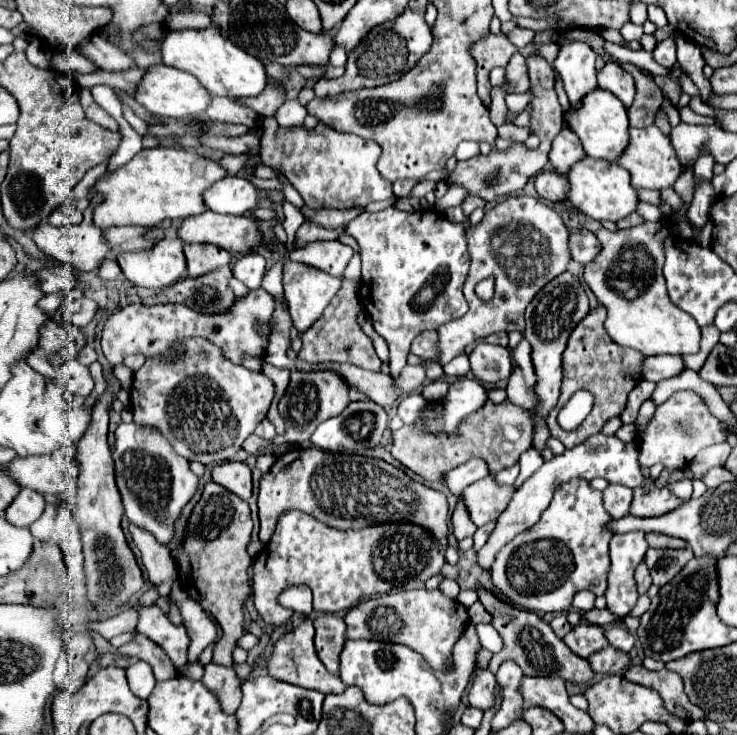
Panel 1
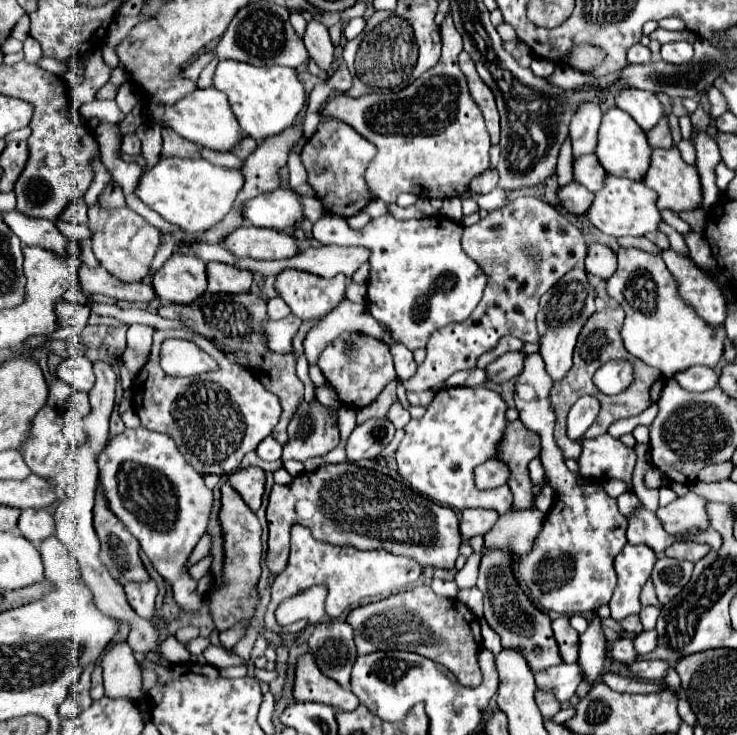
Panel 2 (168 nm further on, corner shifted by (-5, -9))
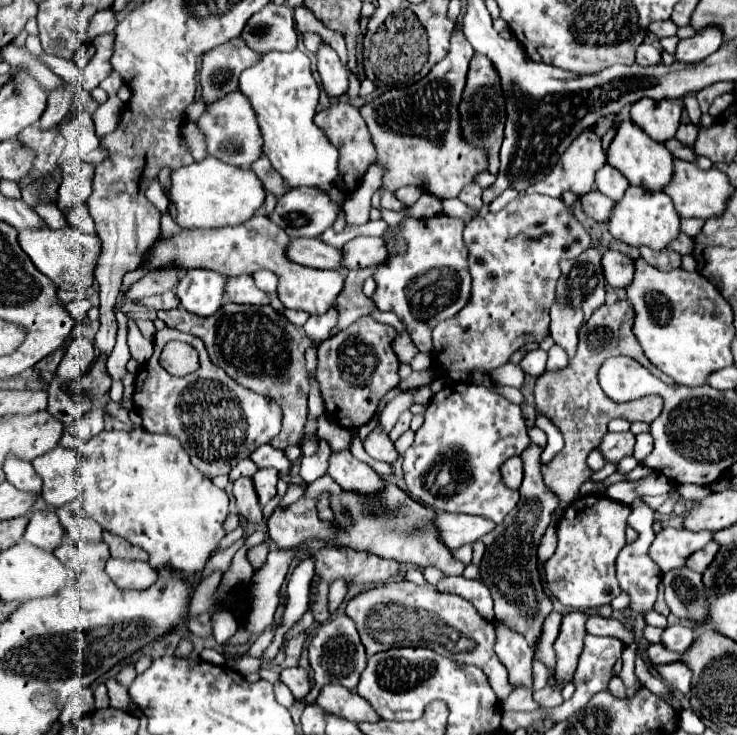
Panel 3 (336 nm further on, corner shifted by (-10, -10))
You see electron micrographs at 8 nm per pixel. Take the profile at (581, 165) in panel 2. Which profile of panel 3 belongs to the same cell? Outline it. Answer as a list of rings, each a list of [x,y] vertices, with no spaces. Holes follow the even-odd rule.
[[[604,164],[602,170],[598,170],[598,174],[596,174],[596,188],[616,202],[618,202],[618,198],[622,198],[622,194],[626,192],[628,186],[630,186],[630,182],[610,164]]]

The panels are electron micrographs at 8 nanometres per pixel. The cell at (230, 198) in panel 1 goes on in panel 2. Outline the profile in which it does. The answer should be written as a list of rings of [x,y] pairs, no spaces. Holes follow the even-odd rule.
[[[283,189],[265,193],[261,197],[255,197],[253,201],[247,201],[241,207],[241,215],[243,215],[243,221],[249,225],[277,229],[277,231],[291,227],[303,217],[299,195]]]

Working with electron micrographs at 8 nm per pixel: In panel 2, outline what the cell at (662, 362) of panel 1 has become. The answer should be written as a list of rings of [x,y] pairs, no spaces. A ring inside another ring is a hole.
[[[693,367],[685,369],[685,373],[675,373],[671,379],[675,379],[683,389],[689,391],[707,391],[717,385],[717,373],[709,367]]]

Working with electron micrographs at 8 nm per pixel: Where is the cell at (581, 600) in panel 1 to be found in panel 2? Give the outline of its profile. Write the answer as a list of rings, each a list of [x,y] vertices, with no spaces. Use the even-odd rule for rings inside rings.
[[[595,613],[595,617],[593,617],[593,621],[589,623],[589,629],[580,634],[579,641],[578,663],[581,663],[581,667],[583,667],[585,679],[587,679],[589,683],[593,683],[593,681],[597,679],[597,675],[601,673],[601,669],[603,669],[603,665],[605,665],[608,657],[608,642],[606,638],[603,637],[603,633],[601,633],[601,619],[597,617],[597,613]]]

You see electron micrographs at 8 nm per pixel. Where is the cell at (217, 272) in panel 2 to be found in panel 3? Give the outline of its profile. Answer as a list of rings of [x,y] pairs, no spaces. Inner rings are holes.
[[[236,276],[228,278],[226,282],[226,296],[234,304],[254,304],[254,306],[264,306],[270,304],[270,296],[262,290],[256,288],[252,276]]]

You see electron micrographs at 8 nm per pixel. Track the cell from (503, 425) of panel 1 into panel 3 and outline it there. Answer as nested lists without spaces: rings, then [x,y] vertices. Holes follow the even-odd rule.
[[[530,444],[530,448],[522,452],[524,482],[520,486],[520,502],[514,508],[514,512],[510,512],[504,518],[502,524],[498,524],[490,534],[482,538],[482,542],[478,540],[472,544],[471,561],[477,566],[480,565],[482,582],[492,592],[496,618],[512,626],[516,632],[520,632],[530,642],[530,646],[538,642],[538,636],[542,632],[542,622],[552,612],[552,600],[544,594],[536,550],[540,538],[544,536],[550,524],[550,516],[560,502],[558,496],[542,480],[540,454],[542,450],[536,444]],[[485,551],[486,558],[483,558]]]

